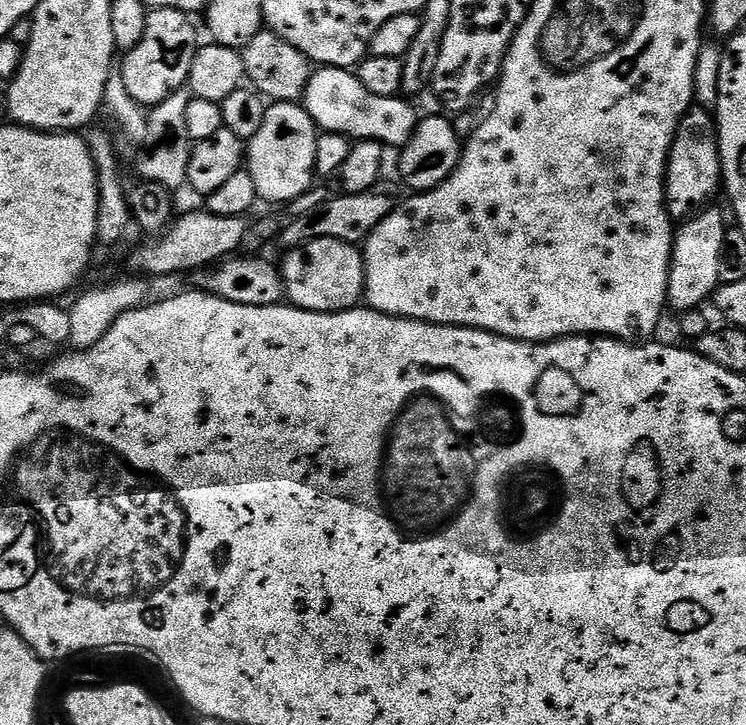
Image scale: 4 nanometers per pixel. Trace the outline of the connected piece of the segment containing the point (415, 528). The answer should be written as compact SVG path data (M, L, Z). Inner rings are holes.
M417 399L396 417L386 441L386 459L382 464L386 508L391 519L401 529L409 528L412 534L428 534L447 525L465 507L474 488L478 460L460 441L447 414L445 405L435 399Z

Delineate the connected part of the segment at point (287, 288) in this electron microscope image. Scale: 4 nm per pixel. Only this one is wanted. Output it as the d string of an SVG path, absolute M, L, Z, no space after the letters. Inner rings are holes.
M318 238L283 254L284 261L279 261L278 267L284 295L291 307L307 312L342 312L361 303L366 270L363 251L357 245L334 238Z

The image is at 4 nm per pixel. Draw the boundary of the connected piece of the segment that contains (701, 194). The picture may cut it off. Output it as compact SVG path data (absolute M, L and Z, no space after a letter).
M693 106L688 109L686 115L680 119L680 125L676 131L676 137L672 143L672 148L668 151L668 170L664 173L664 205L668 207L668 214L672 217L673 221L683 222L685 220L691 220L693 216L697 216L698 213L704 211L705 208L709 207L713 203L712 200L716 196L716 191L719 193L722 188L722 173L720 171L720 131L716 128L715 115L709 109L702 108L699 106Z

